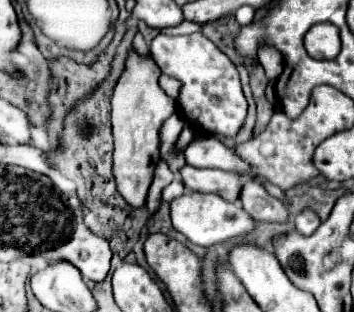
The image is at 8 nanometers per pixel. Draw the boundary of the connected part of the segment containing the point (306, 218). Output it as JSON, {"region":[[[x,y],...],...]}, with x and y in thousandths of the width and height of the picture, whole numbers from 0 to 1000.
{"region":[[[853,676],[853,683],[842,683],[842,689],[831,696],[831,715],[836,715],[836,740],[853,747],[853,753],[881,753],[881,747],[898,734],[898,721],[904,721],[898,696],[893,696],[881,676]]]}

